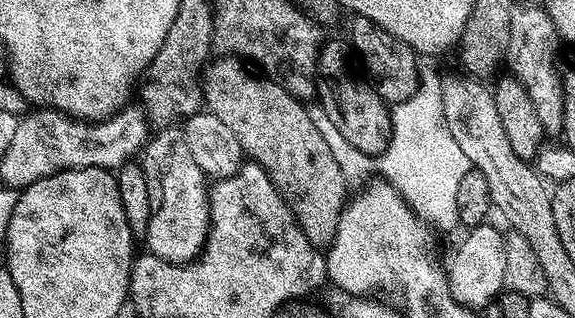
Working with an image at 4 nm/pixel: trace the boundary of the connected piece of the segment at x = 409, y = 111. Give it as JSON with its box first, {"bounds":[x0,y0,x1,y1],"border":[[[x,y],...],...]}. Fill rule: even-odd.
{"bounds":[376,70,471,227],"border":[[[422,70],[419,75],[417,92],[407,101],[396,104],[389,116],[389,144],[380,155],[376,156],[376,174],[390,183],[405,198],[405,204],[426,223],[437,227],[458,226],[455,197],[463,177],[471,170],[467,161],[467,153],[459,149],[455,137],[451,137],[451,129],[447,129],[447,117],[443,117],[443,93],[441,92],[442,76],[433,71]]]}

